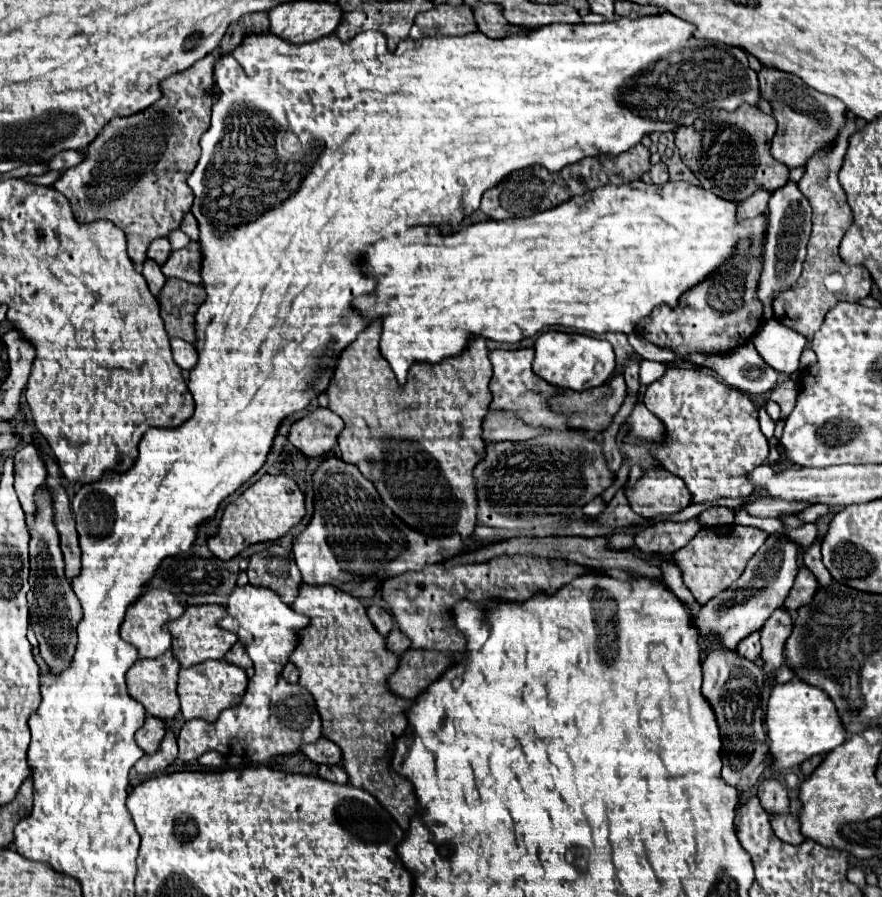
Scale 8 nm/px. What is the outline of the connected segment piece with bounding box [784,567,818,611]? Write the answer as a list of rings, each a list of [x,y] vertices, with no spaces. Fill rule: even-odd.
[[[802,567],[796,575],[796,581],[794,581],[794,587],[792,587],[790,595],[784,601],[784,609],[798,611],[802,605],[808,605],[814,599],[816,591],[818,591],[816,577],[806,567]]]

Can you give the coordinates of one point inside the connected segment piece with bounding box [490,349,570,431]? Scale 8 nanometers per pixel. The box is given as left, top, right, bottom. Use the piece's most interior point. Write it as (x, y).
(514, 387)

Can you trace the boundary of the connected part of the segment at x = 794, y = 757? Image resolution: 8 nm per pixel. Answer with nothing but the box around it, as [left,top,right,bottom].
[766,679,846,771]

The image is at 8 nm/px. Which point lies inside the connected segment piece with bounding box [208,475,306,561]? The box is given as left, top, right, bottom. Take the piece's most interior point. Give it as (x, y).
(272, 506)

